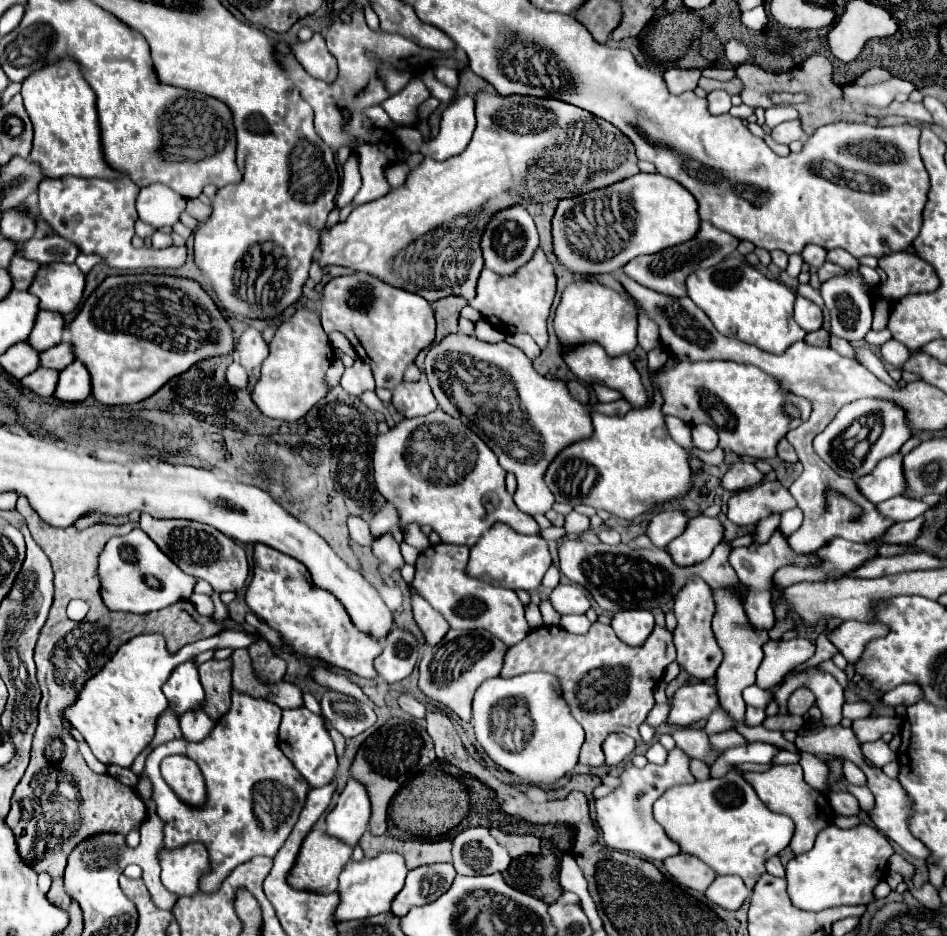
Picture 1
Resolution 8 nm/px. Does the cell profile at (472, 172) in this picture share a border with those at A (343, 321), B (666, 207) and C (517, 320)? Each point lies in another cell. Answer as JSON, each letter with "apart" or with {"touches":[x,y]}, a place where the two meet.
{"A":{"touches":[393,286]},"B":{"touches":[599,187]},"C":{"touches":[475,285]}}

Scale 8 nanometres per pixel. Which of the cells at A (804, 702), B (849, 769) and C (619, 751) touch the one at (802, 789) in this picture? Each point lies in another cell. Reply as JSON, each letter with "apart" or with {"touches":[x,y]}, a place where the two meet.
{"A":"apart","B":"apart","C":"apart"}

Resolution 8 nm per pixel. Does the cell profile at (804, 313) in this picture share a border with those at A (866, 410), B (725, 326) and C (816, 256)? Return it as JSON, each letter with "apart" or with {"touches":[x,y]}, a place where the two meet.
{"A":"apart","B":{"touches":[794,318]},"C":"apart"}

